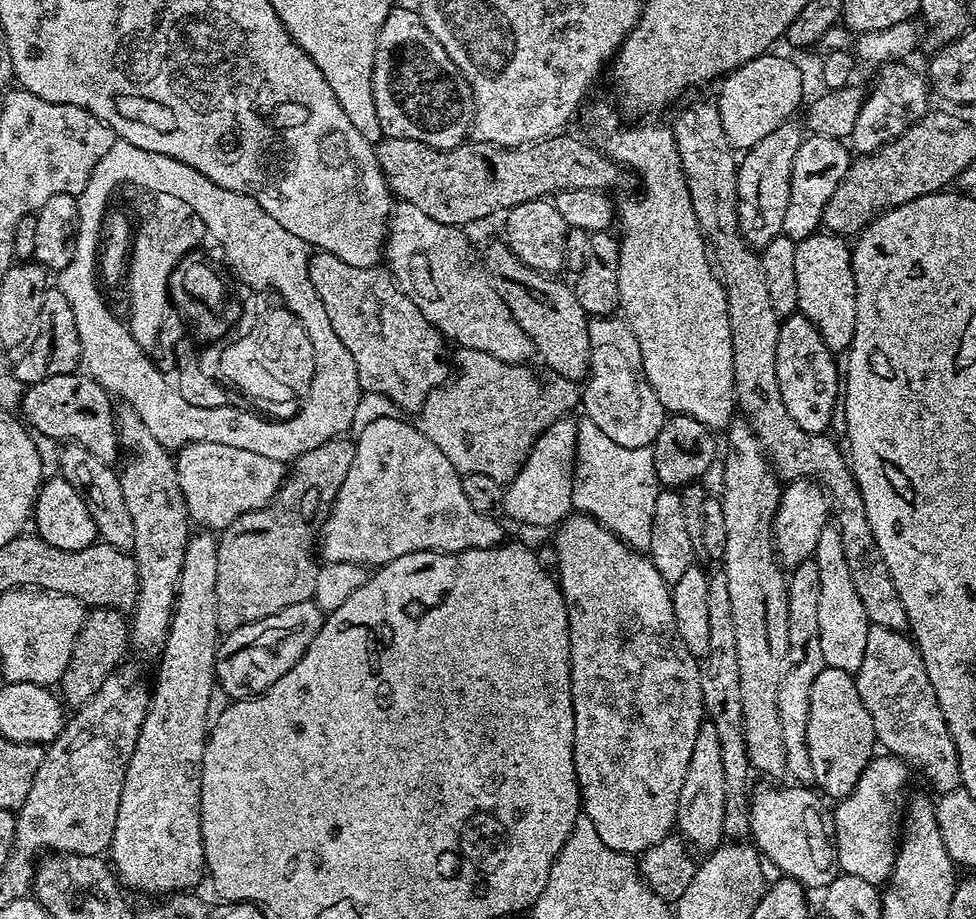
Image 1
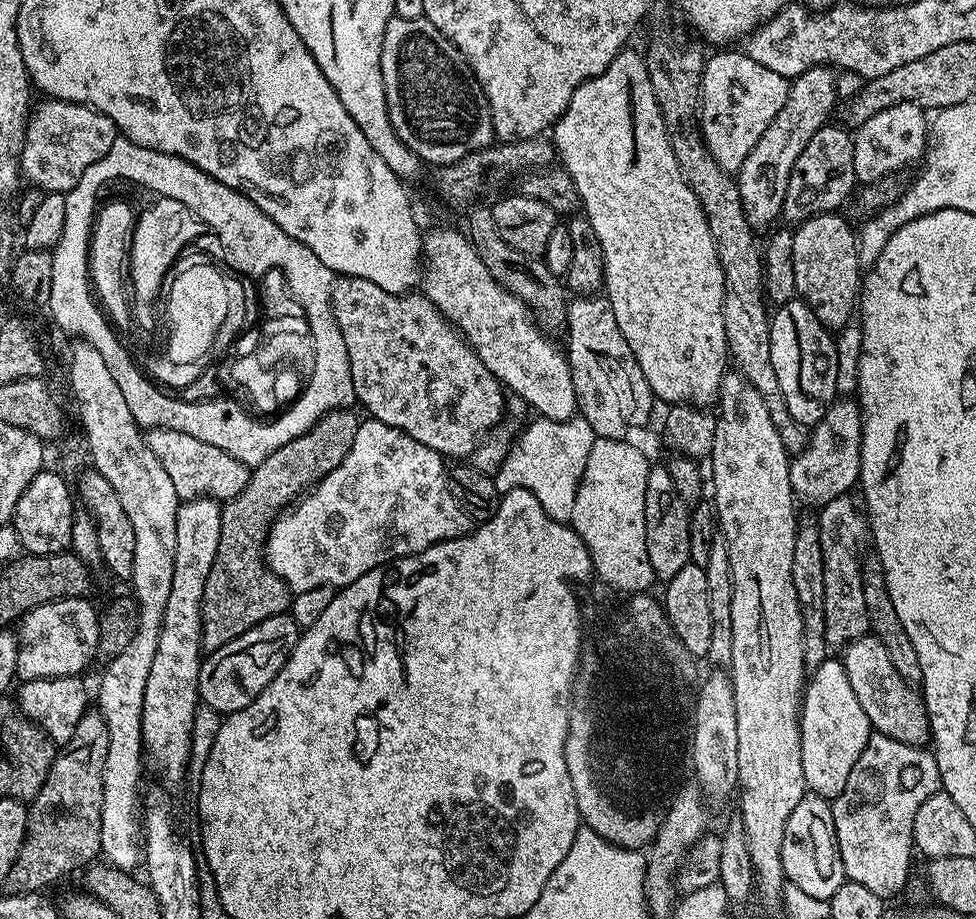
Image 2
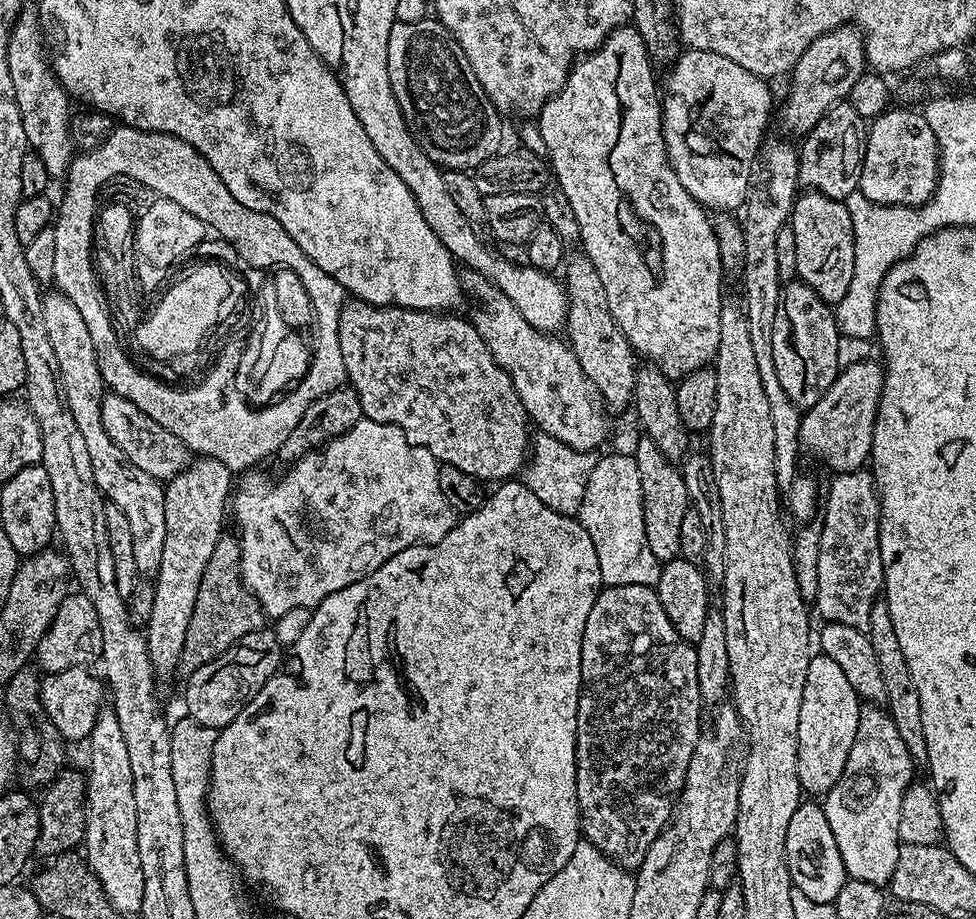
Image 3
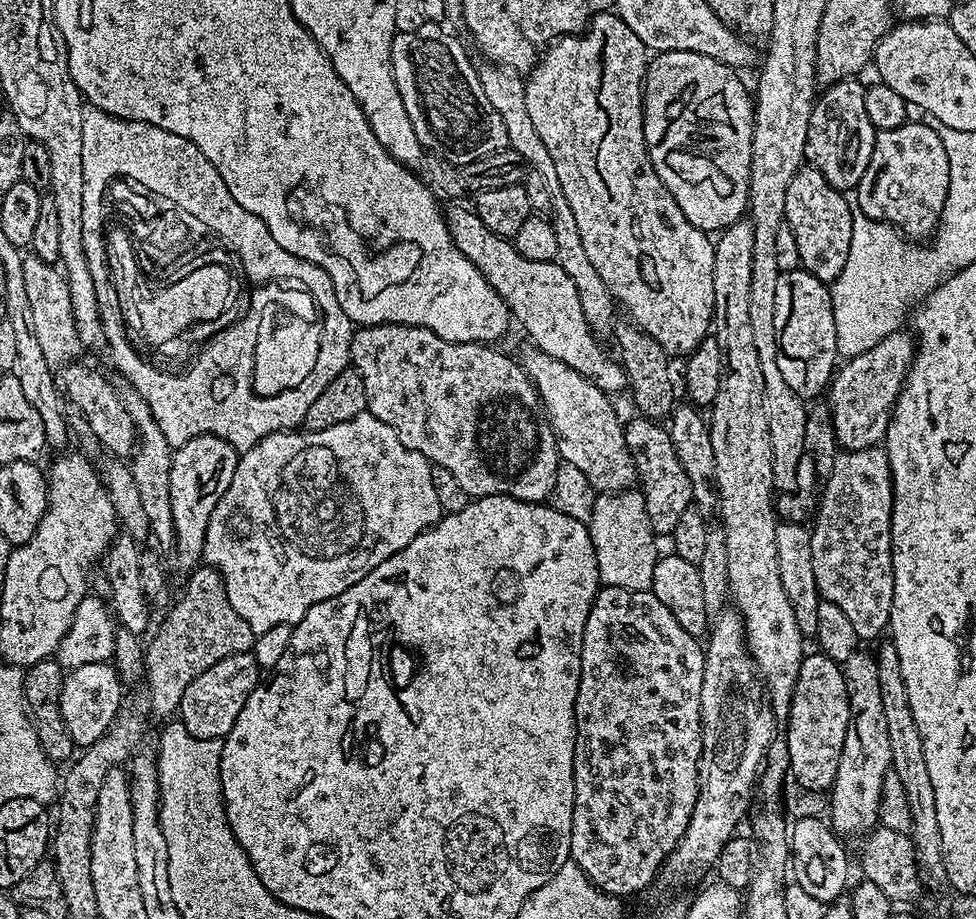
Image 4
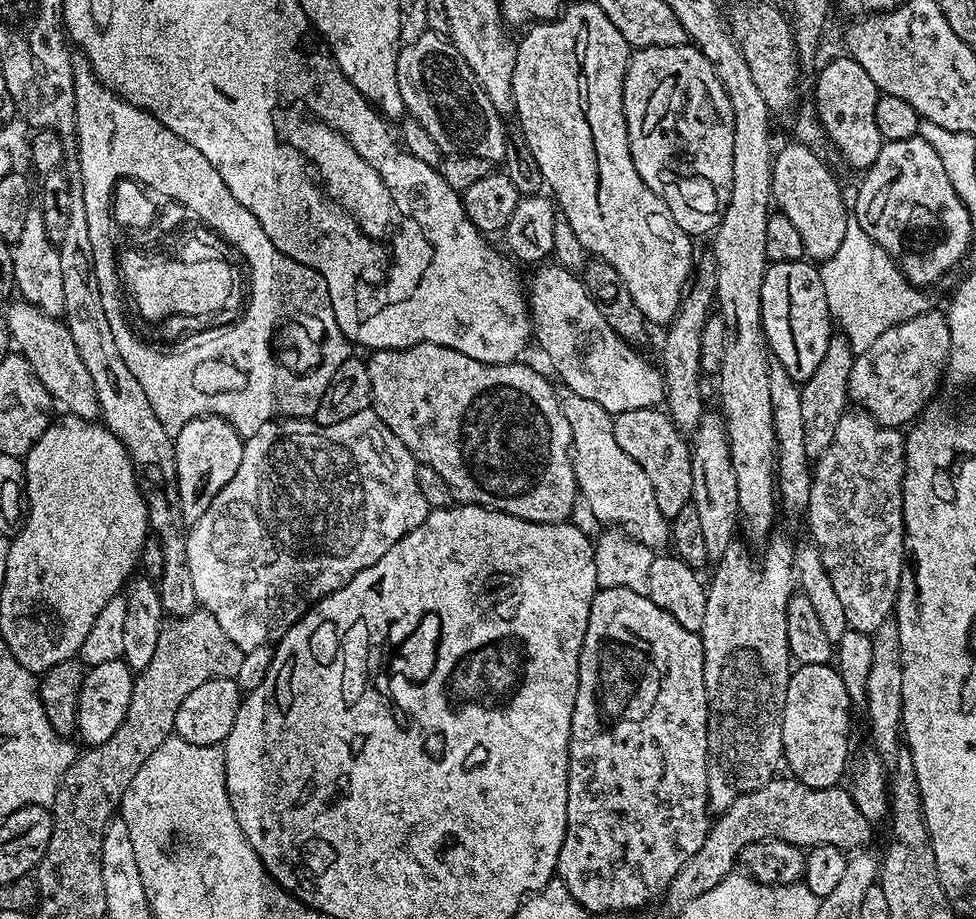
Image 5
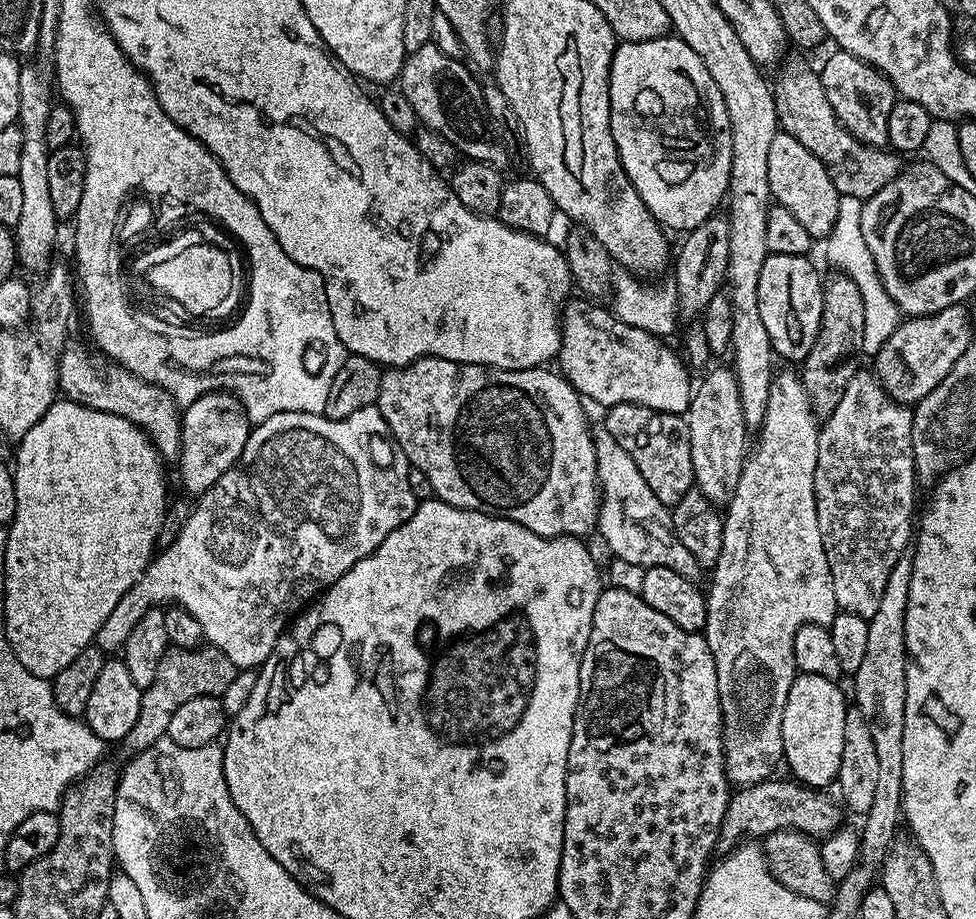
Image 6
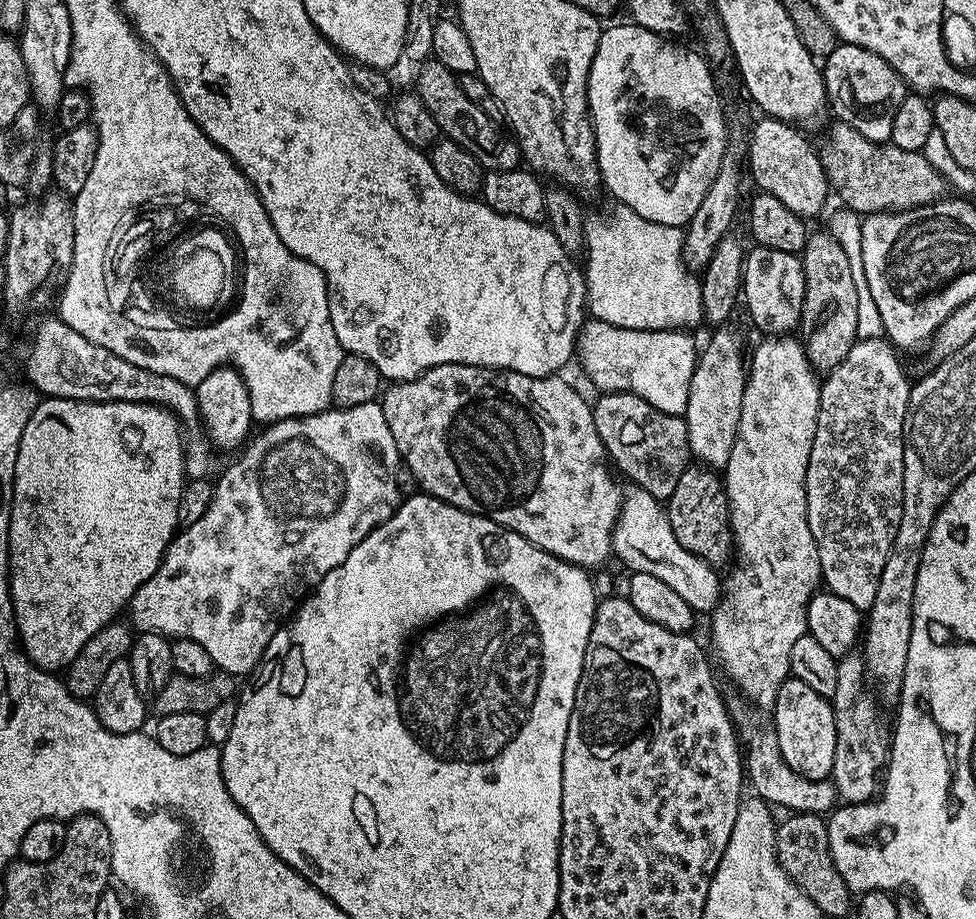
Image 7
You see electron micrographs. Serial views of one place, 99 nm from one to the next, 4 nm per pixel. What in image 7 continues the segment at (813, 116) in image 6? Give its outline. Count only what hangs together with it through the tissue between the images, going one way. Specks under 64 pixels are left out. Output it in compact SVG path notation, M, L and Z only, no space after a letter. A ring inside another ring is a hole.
M836 120L833 125L824 145L819 145L818 155L831 191L840 195L839 203L843 207L861 214L891 212L935 204L945 195L944 177L930 166L923 152L898 150L898 146L890 142L871 140L841 120Z

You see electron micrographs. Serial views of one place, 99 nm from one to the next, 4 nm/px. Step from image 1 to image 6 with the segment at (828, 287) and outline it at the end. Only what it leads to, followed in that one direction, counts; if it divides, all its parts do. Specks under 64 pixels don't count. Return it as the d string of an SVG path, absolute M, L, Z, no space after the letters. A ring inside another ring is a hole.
M777 131L766 157L766 178L770 182L773 201L786 206L786 210L790 210L790 214L794 214L794 218L798 218L814 238L826 238L830 230L834 230L841 194L834 182L830 182L826 166L822 166L822 162L818 162L818 158L798 142L798 138L790 138L790 134Z

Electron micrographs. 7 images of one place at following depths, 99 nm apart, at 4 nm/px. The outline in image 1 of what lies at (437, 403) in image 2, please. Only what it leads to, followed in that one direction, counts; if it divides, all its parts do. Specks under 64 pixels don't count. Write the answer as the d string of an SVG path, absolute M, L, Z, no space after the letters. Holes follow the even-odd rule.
M313 251L308 258L310 282L314 290L318 290L318 298L326 306L326 314L330 317L330 326L334 326L334 334L342 341L342 346L350 350L350 358L354 358L354 366L358 366L358 382L364 392L382 394L391 400L397 409L415 413L424 405L424 399L435 388L445 383L450 376L450 364L444 361L446 341L430 322L426 322L422 310L402 294L395 280L383 267L373 266L359 268L342 262L329 252Z

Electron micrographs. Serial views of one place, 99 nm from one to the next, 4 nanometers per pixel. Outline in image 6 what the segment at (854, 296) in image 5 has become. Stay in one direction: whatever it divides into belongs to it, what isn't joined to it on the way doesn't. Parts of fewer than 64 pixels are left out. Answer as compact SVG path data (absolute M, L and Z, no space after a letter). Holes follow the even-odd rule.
M841 196L838 202L838 218L834 222L834 230L826 237L828 244L828 260L833 264L833 269L839 270L843 275L848 276L858 286L858 294L862 294L862 310L866 314L866 322L862 326L862 346L861 353L868 358L874 358L878 350L894 334L897 324L902 319L902 313L897 308L896 303L886 294L886 290L880 281L878 270L872 261L870 250L862 238L862 226L860 225L860 206L861 201L858 198Z

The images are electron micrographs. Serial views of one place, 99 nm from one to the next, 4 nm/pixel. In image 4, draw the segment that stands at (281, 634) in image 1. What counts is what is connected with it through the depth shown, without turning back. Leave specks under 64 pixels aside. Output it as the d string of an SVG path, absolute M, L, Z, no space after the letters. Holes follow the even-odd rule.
M239 652L233 656L222 658L222 662L214 662L206 674L198 674L190 686L186 686L186 694L182 694L182 702L178 709L179 719L194 734L194 738L219 740L227 736L234 726L238 714L242 714L242 706L246 706L246 698L261 683L262 669L251 652Z

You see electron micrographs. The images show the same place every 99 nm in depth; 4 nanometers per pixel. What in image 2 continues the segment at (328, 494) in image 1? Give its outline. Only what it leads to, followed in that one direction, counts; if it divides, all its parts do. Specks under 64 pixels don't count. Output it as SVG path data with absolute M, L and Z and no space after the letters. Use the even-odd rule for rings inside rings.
M352 408L335 409L327 412L324 417L306 434L286 442L286 446L278 446L266 462L255 465L251 469L248 485L242 494L238 494L233 500L227 501L220 509L220 521L222 530L218 538L218 554L214 554L214 566L210 566L210 574L204 583L202 594L202 606L200 607L200 647L205 653L218 650L226 646L238 634L246 634L258 622L262 622L271 616L282 616L289 611L290 593L283 580L268 571L265 561L262 559L264 541L268 538L268 530L272 527L273 520L285 511L293 502L300 499L312 485L317 484L322 477L330 474L350 454L350 446L354 446L354 434L358 434L358 426L361 417L355 416Z

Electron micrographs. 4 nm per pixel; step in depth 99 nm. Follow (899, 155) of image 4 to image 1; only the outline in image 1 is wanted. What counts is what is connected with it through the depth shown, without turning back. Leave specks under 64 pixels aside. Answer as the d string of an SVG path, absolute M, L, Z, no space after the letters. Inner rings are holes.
M889 62L879 65L876 85L865 95L862 110L858 110L858 122L850 137L850 148L856 154L877 152L884 144L897 140L910 126L923 116L929 115L928 96L930 88L923 75L915 76L904 62Z

